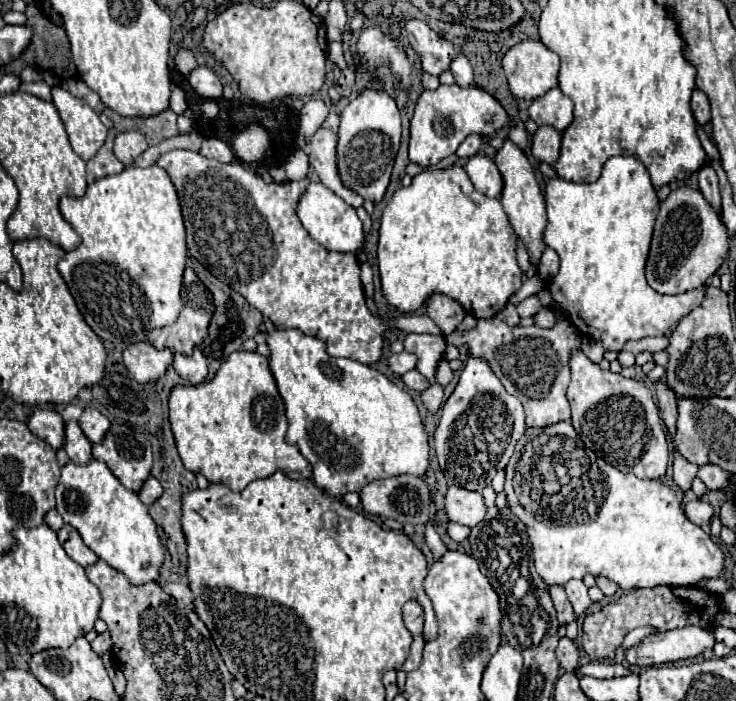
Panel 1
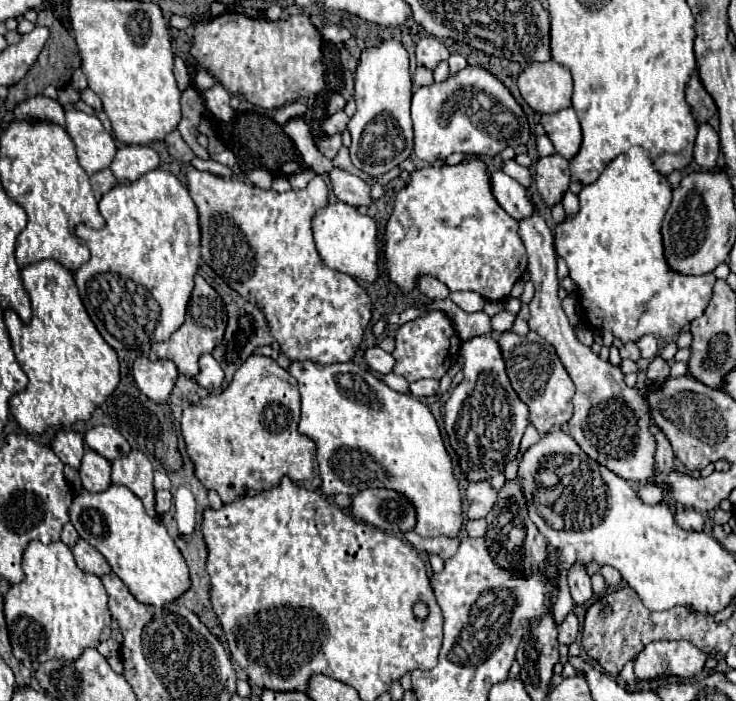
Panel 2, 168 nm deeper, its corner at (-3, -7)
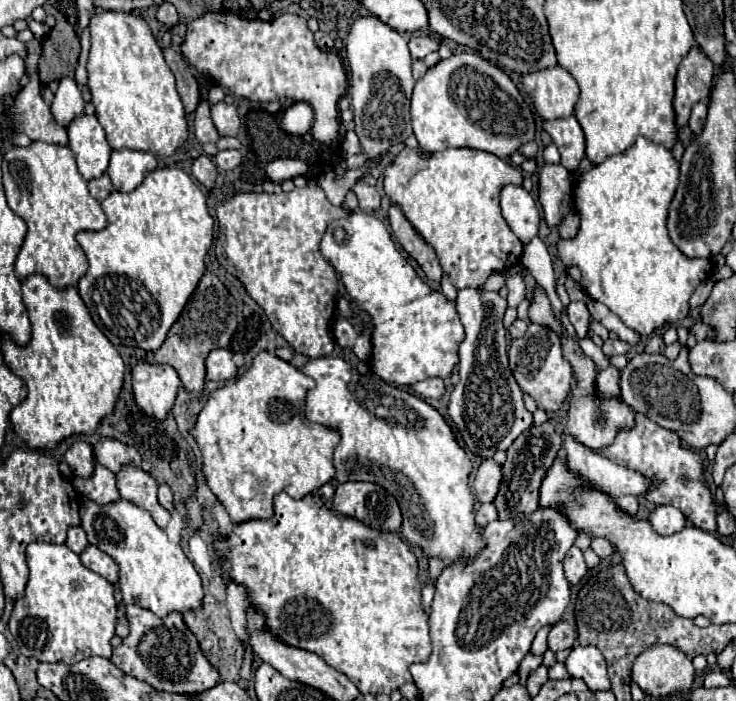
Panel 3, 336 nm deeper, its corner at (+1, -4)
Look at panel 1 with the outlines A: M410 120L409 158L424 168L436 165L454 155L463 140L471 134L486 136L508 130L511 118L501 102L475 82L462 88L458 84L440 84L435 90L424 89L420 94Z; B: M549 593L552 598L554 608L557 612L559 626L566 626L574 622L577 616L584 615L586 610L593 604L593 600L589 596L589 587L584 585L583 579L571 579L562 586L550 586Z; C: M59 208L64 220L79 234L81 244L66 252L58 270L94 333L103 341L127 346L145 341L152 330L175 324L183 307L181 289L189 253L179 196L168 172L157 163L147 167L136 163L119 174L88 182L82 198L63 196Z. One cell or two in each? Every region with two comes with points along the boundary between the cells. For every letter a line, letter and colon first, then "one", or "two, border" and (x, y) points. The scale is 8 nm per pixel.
A: one
B: two, border (564, 587), (566, 597), (577, 615)
C: one

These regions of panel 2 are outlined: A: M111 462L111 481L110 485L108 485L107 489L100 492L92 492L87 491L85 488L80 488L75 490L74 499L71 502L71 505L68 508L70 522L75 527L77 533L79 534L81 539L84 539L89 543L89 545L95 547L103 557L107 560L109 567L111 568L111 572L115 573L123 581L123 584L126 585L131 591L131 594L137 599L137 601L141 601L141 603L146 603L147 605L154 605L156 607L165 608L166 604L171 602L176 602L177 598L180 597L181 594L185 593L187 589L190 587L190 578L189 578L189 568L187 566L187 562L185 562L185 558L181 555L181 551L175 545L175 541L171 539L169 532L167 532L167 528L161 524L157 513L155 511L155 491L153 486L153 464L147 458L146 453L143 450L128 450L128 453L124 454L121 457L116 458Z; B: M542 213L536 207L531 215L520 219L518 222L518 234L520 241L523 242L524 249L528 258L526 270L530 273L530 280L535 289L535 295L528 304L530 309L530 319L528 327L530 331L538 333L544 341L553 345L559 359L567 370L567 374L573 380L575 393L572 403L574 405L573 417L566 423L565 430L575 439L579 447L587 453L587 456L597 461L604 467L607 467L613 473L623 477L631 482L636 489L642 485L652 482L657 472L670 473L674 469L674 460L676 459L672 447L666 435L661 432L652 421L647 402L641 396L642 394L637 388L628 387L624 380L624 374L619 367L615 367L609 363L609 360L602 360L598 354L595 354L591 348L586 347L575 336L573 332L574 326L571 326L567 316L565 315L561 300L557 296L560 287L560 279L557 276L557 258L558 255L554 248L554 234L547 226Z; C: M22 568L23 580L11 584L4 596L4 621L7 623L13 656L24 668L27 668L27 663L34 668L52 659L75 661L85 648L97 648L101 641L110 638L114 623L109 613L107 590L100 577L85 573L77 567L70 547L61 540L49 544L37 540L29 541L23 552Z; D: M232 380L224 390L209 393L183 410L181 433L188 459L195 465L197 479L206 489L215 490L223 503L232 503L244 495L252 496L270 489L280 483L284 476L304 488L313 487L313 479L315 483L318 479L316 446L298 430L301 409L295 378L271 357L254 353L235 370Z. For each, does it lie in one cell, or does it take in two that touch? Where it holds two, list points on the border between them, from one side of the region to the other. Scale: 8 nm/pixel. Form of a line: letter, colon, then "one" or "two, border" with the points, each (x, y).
A: two, border (112, 482), (124, 484), (142, 502), (144, 510), (158, 519)
B: two, border (654, 425), (650, 430), (656, 440), (654, 468), (657, 471)
C: one
D: one

